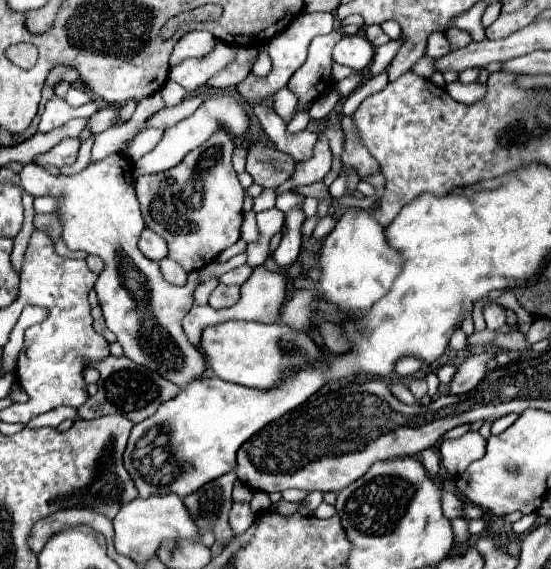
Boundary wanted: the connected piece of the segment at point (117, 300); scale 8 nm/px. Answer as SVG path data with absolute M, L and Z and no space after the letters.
M115 153L115 155L109 155L101 161L89 163L83 171L79 171L75 175L51 175L45 169L41 169L39 165L29 163L21 169L19 177L21 177L21 187L27 193L31 193L35 197L49 195L49 197L61 199L61 209L57 209L59 221L63 225L61 237L71 251L85 251L85 253L99 255L103 259L105 269L101 271L99 279L97 279L95 291L99 295L99 305L103 309L107 329L117 335L117 341L121 343L125 357L129 357L137 365L149 367L151 371L157 371L161 377L165 377L177 385L185 385L185 383L197 379L205 371L205 357L201 357L199 349L193 347L185 339L185 333L181 329L181 319L193 307L193 291L201 283L199 271L191 271L187 277L187 283L183 287L175 287L175 285L165 283L161 279L159 265L155 261L147 259L139 251L137 239L139 239L139 233L145 229L145 223L143 223L141 211L139 211L135 189L133 189L133 163L131 163L131 159L127 155Z

